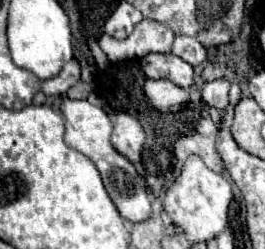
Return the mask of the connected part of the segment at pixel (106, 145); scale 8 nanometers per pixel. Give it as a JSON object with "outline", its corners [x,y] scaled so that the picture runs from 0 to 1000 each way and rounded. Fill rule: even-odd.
{"outline":[[[242,394],[234,410],[234,458],[249,474],[249,578],[294,610],[309,610],[317,627],[332,627],[370,691],[385,699],[385,731],[392,755],[415,787],[415,803],[430,811],[445,859],[498,892],[543,892],[574,867],[574,811],[566,811],[566,763],[551,747],[543,707],[513,683],[506,651],[491,651],[475,627],[445,618],[445,602],[430,602],[423,570],[415,570],[415,538],[423,538],[423,490],[400,466],[400,450],[370,426],[347,426],[325,402],[264,402]]]}

